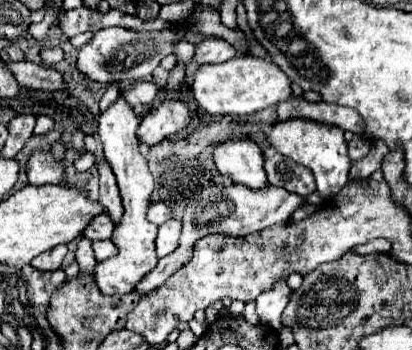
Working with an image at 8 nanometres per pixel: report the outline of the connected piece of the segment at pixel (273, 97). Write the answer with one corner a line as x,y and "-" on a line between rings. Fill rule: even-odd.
253,55
235,57
217,65
199,65
191,89
199,107
211,115
249,115
265,107
275,107
291,97
289,77
273,61

